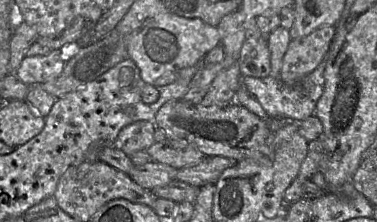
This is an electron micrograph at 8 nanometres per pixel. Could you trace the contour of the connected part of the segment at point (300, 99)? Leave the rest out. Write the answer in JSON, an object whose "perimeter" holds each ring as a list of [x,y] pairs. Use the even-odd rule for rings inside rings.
{"perimeter":[[[327,56],[314,71],[294,86],[288,86],[282,82],[280,77],[277,78],[271,75],[265,78],[243,76],[242,82],[248,92],[256,98],[267,113],[267,118],[302,121],[315,113],[316,103],[322,95],[324,88],[326,61]]]}

